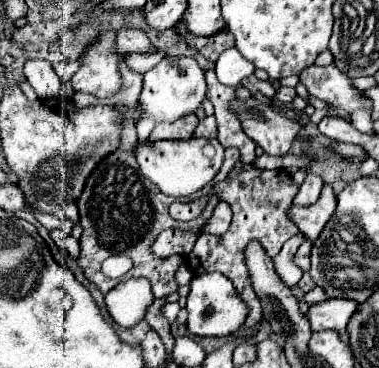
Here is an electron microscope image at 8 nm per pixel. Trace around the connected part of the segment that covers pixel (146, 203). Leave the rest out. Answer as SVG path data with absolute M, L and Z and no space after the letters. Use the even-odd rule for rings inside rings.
M125 58L119 60L119 70L123 72L123 82L119 92L108 98L108 104L115 104L117 108L125 110L125 128L121 132L121 146L115 154L111 154L109 158L105 158L105 162L101 162L101 166L89 176L89 182L77 202L79 206L79 216L81 216L81 226L83 226L83 234L81 234L81 256L77 258L77 264L83 268L83 274L89 282L93 282L103 294L109 292L113 286L117 286L123 280L135 278L135 276L143 276L149 278L151 286L153 286L153 294L155 298L165 298L173 292L177 292L179 284L175 280L175 272L177 268L183 264L183 258L179 256L171 256L167 260L159 260L153 252L151 252L151 244L155 240L155 236L165 230L165 228L181 228L181 230L193 230L193 232L201 232L201 228L207 222L207 216L213 214L215 206L219 204L217 198L211 198L207 208L203 210L203 214L197 220L191 222L177 222L169 216L167 208L171 204L171 198L161 194L161 190L157 190L157 186L153 186L153 182L149 182L141 170L139 164L135 160L135 142L137 142L137 132L135 132L135 122L133 122L133 108L139 100L141 88L143 88L143 74L133 72L131 68L127 68ZM113 254L125 254L129 258L133 258L135 266L131 268L129 276L111 280L105 278L101 274L101 262Z

